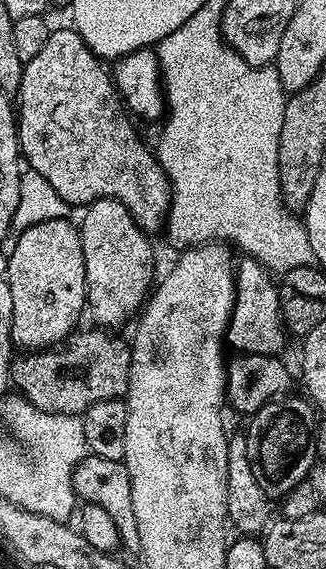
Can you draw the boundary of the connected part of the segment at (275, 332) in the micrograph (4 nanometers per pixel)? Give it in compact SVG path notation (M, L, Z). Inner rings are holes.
M244 257L242 261L235 271L235 307L227 326L226 345L239 354L278 355L289 339L289 331L283 324L276 279L257 259Z

